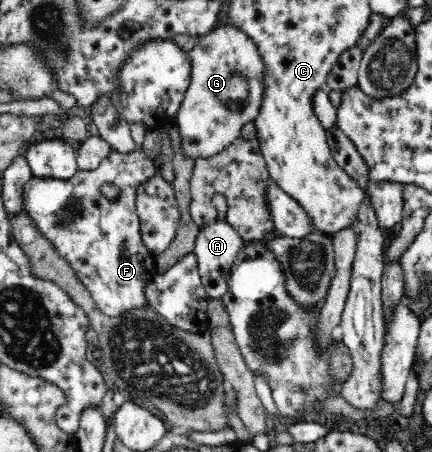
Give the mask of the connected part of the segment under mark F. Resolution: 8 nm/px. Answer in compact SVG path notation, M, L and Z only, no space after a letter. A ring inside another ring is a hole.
M139 147L127 153L112 151L97 168L92 171L79 169L72 179L33 177L23 188L22 211L32 218L42 240L48 240L58 256L69 263L98 309L109 317L148 302L145 289L156 275L157 267L155 256L150 254L140 238L134 198L138 185L156 173L153 159ZM103 183L120 187L122 195L118 201L110 202L101 197Z

